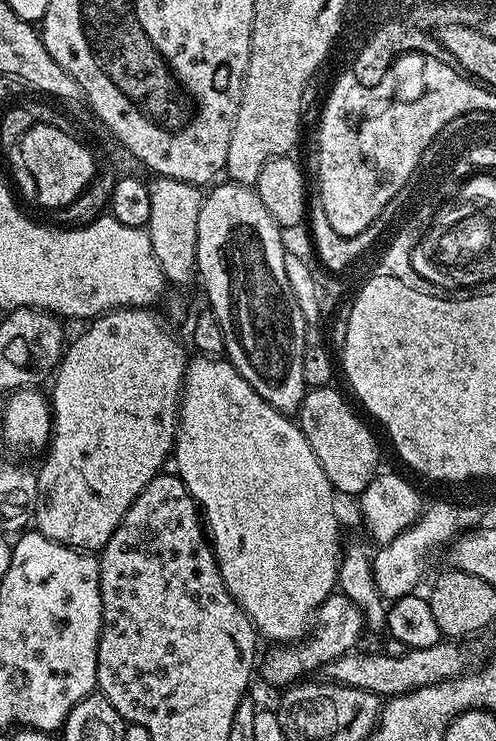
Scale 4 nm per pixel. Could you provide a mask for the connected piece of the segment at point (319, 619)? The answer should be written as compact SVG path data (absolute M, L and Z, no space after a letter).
M337 590L328 596L326 602L314 617L314 627L303 642L295 646L272 646L268 653L263 653L258 664L259 675L264 675L268 684L291 686L309 674L316 674L324 665L331 664L338 657L346 655L357 647L360 635L366 632L362 610L343 592Z

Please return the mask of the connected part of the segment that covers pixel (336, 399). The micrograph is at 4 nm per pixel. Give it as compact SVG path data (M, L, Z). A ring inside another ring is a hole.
M336 386L308 388L300 403L298 423L333 489L356 498L366 490L366 486L370 486L381 465L380 448L371 430L360 421L361 413L353 408L344 401Z

